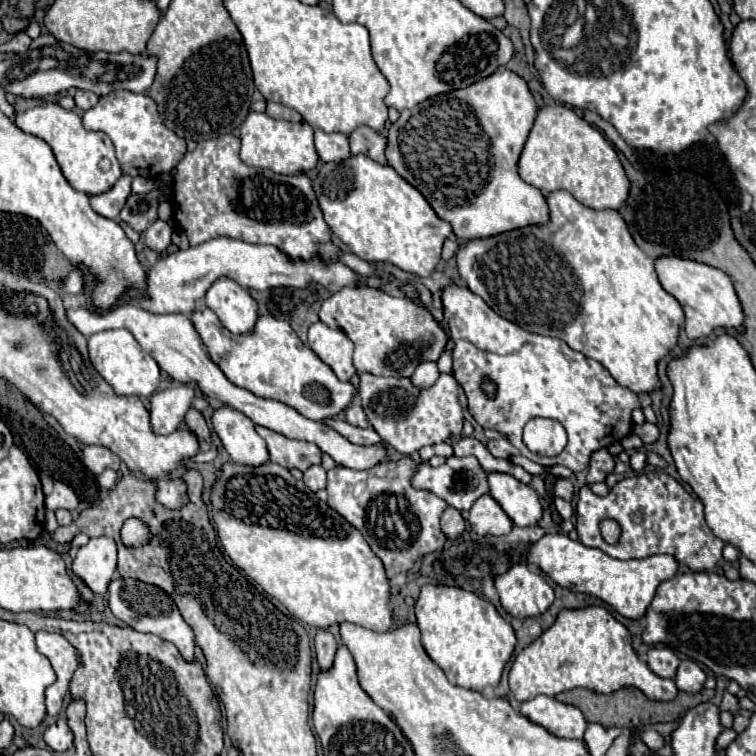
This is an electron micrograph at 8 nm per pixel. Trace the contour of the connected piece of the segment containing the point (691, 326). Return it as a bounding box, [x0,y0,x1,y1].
[655,256,745,340]

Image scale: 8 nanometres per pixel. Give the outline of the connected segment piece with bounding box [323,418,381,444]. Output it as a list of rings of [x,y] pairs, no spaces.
[[[327,418],[323,420],[325,426],[333,428],[335,432],[339,432],[341,436],[345,436],[349,442],[353,444],[377,444],[381,438],[373,428],[355,428],[351,424],[347,424],[345,420],[335,420],[335,418]]]

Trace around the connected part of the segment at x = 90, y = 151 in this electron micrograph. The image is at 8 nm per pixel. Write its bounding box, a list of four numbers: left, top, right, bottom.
[15,98,121,196]

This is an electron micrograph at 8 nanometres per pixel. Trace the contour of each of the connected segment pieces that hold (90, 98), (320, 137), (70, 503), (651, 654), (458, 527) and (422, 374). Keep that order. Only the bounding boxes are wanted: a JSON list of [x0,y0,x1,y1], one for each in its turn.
[[73,90,97,110],[315,130,351,162],[45,480,79,510],[647,646,681,678],[441,506,465,538],[411,362,439,388]]

